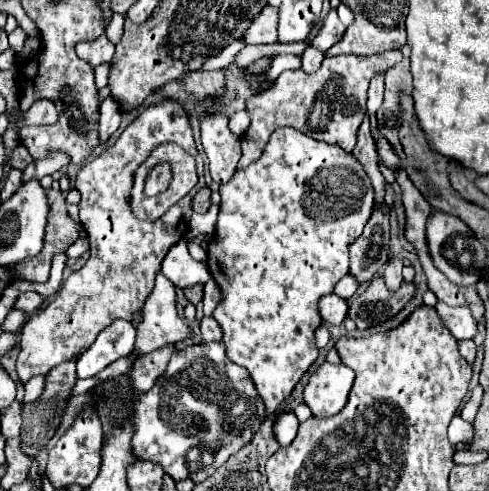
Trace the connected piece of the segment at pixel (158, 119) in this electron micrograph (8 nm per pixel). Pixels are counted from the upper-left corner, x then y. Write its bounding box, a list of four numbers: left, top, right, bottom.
[16,100,205,384]

